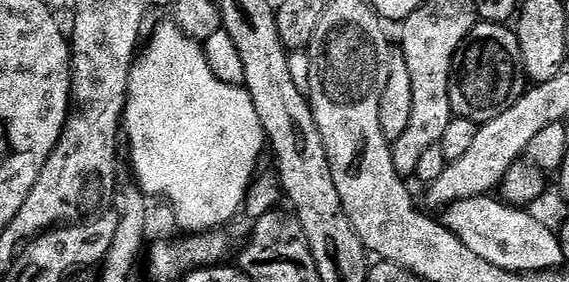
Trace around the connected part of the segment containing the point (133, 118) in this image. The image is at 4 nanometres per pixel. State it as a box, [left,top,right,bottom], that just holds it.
[123,20,265,232]

